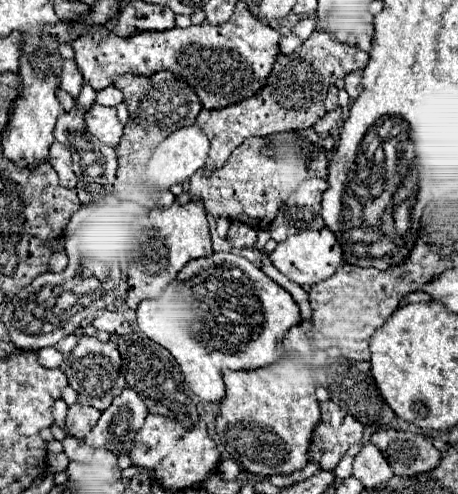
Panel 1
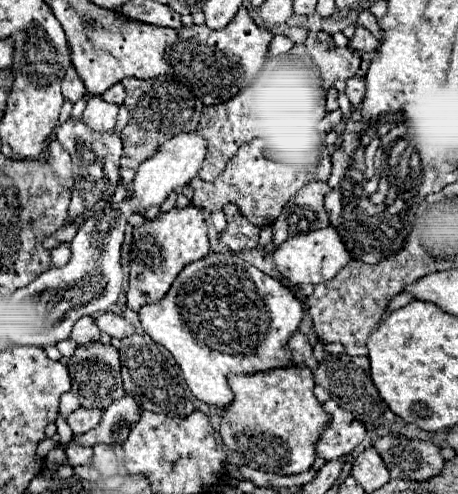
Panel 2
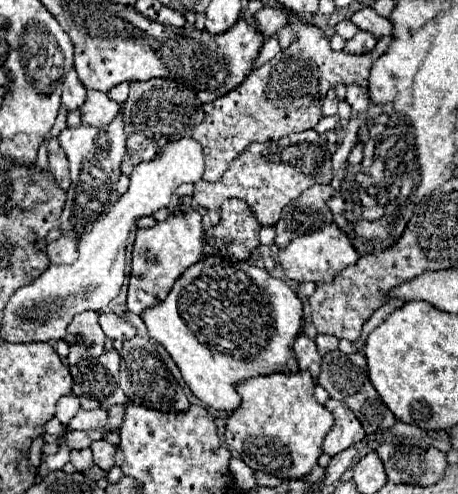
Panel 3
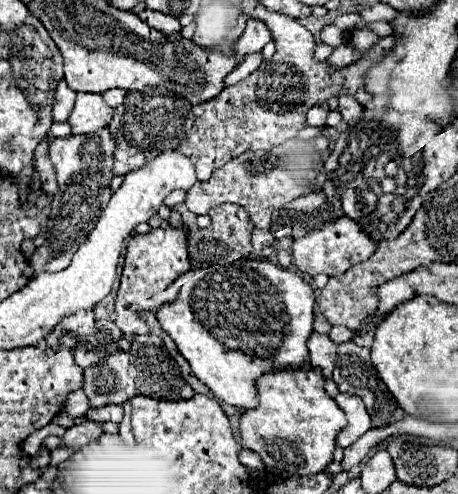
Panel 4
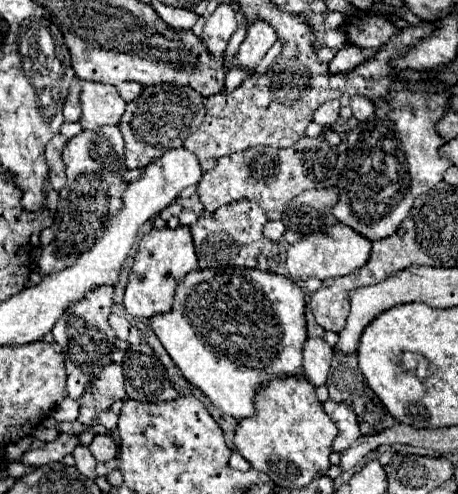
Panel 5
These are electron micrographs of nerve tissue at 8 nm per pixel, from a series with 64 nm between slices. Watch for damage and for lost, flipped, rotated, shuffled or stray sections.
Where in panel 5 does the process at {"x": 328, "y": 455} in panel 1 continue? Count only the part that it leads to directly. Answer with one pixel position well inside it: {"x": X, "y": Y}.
{"x": 348, "y": 425}

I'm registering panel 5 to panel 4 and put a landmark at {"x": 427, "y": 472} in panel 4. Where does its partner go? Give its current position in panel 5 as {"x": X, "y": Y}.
{"x": 417, "y": 478}

